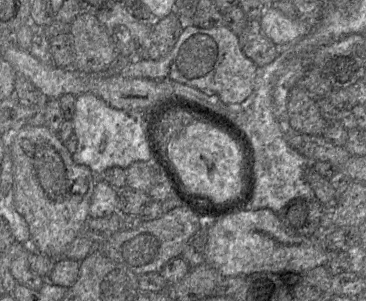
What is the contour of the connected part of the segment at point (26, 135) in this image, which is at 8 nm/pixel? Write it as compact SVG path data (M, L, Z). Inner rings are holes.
M45 125L24 126L8 139L8 150L13 161L14 205L25 219L30 232L30 247L50 258L65 258L62 253L79 235L89 218L89 207L94 187L99 177L87 166L76 164L72 154Z

